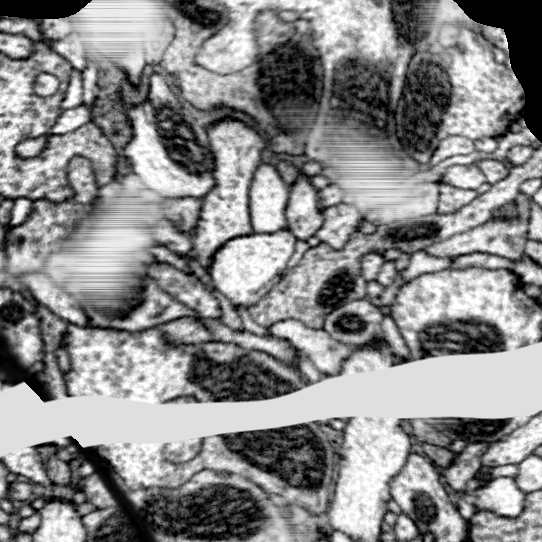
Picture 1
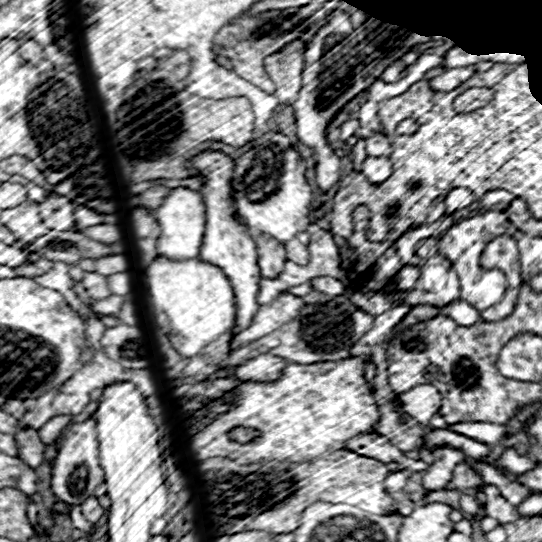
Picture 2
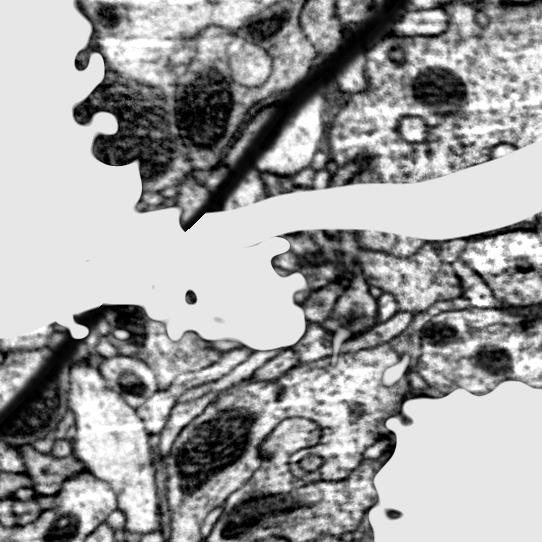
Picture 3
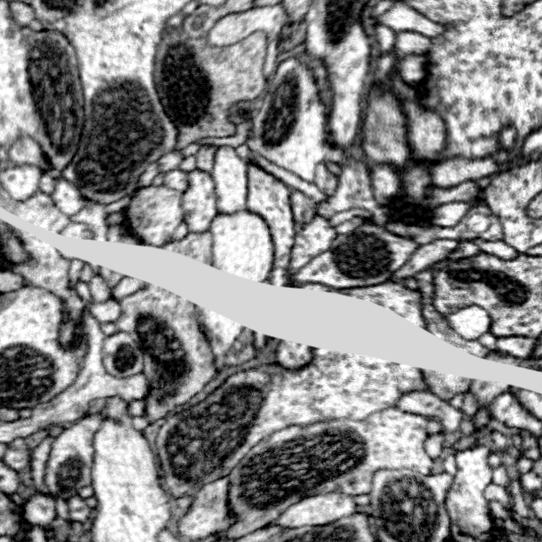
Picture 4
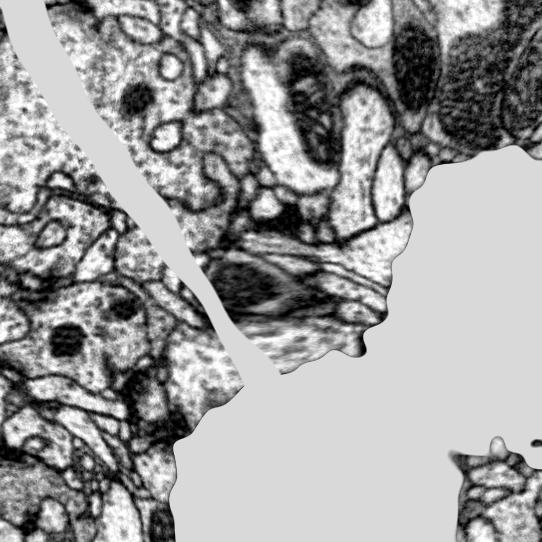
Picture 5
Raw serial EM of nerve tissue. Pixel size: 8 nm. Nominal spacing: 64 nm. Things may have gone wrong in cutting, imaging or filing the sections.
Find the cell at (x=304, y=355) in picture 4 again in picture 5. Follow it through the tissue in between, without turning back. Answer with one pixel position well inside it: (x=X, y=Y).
(x=352, y=311)

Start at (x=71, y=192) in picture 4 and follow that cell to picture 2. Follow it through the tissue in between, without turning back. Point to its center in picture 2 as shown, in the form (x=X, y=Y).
(x=55, y=211)

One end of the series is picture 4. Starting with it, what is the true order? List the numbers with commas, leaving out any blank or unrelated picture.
4, 2, 1, 5, 3

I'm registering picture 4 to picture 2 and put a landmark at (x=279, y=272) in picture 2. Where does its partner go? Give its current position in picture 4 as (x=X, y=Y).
(x=310, y=207)

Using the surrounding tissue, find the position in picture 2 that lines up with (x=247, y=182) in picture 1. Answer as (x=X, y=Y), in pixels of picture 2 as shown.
(x=206, y=197)

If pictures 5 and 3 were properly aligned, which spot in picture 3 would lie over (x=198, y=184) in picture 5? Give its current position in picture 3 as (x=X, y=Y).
(x=383, y=177)

